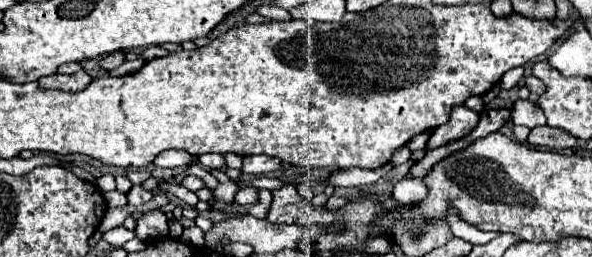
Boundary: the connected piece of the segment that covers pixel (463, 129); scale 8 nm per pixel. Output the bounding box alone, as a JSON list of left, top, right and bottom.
[427,105,479,149]

